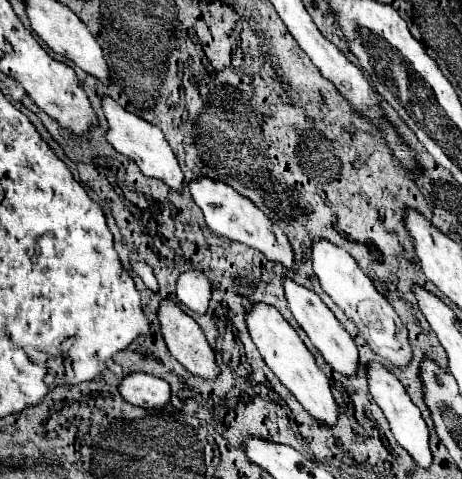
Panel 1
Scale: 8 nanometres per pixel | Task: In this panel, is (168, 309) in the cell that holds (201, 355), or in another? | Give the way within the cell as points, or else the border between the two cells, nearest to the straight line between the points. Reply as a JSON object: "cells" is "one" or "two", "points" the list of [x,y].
{"cells":"one","points":[[194,356],[182,328]]}

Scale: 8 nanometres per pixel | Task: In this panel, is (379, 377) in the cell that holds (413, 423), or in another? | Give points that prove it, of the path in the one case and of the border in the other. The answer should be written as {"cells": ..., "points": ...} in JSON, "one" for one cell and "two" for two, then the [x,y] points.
{"cells":"one","points":[[395,398]]}

